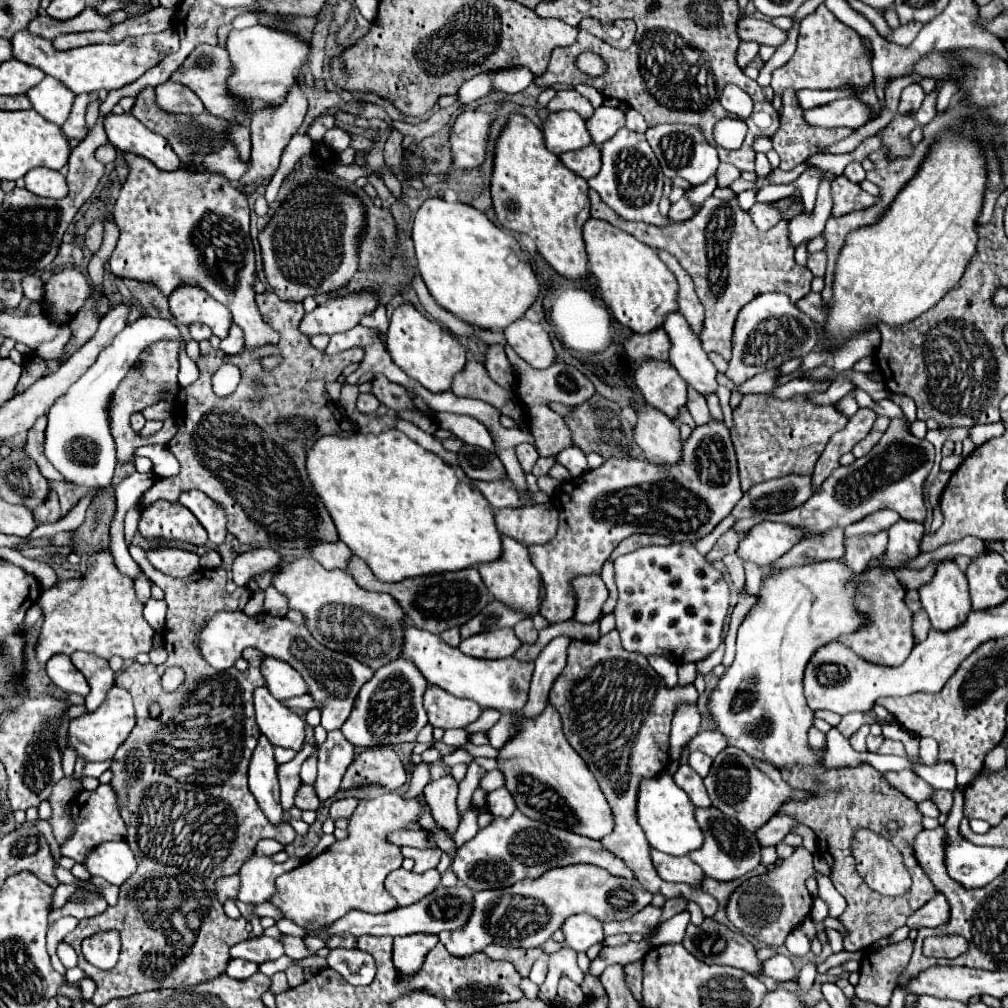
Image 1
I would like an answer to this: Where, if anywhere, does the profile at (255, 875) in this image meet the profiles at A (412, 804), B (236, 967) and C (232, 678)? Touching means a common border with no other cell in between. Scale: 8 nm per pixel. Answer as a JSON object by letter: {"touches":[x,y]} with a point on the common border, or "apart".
{"A":{"touches":[282,874]},"B":"apart","C":{"touches":[244,862]}}

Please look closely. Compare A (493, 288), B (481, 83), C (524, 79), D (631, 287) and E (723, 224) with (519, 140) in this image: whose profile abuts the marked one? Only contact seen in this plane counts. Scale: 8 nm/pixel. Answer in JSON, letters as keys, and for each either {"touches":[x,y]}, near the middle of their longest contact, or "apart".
{"A":{"touches":[504,228]},"B":"apart","C":"apart","D":{"touches":[584,245]},"E":{"touches":[589,202]}}

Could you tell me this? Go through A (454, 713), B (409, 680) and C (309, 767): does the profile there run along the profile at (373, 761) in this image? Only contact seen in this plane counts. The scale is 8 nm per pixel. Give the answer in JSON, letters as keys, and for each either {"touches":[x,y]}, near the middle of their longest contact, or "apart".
{"A":"apart","B":{"touches":[376,746]},"C":"apart"}

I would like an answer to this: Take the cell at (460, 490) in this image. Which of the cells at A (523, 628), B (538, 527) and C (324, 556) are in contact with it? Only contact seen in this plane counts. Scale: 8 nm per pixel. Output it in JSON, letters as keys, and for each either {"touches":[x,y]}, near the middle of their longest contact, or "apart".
{"A":"apart","B":{"touches":[495,523]},"C":{"touches":[346,545]}}

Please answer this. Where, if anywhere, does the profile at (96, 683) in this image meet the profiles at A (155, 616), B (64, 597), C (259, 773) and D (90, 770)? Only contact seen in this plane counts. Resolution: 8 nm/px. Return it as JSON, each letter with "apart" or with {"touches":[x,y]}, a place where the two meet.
{"A":"apart","B":{"touches":[90,653]},"C":"apart","D":"apart"}

